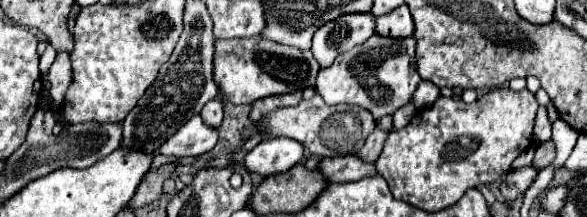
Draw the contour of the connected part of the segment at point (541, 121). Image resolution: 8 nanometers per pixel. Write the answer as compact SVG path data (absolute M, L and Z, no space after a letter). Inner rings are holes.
M544 106L538 108L538 116L536 116L536 126L534 126L533 133L536 144L544 144L544 142L551 139L552 122L548 120L548 114L546 114L546 108Z

